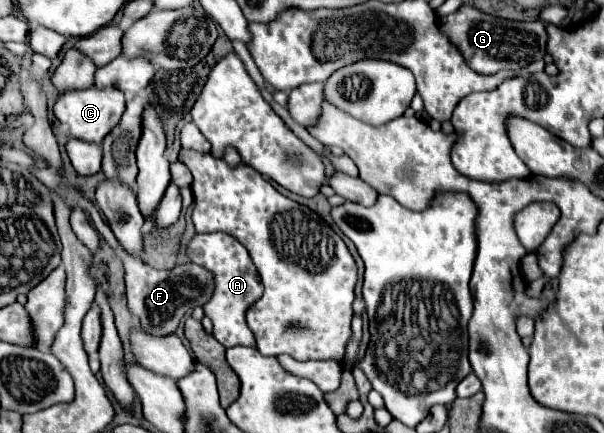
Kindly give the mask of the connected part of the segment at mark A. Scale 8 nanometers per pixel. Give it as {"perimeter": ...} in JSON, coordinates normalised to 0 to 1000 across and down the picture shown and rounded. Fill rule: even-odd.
{"perimeter":[[[346,538],[346,543],[323,543],[320,557],[313,561],[310,589],[316,607],[336,612],[356,635],[356,654],[359,654],[356,677],[346,691],[346,700],[336,704],[339,727],[353,741],[353,778],[376,806],[389,797],[422,801],[425,797],[422,778],[406,746],[406,718],[419,695],[432,686],[435,658],[409,575],[376,538]]]}

